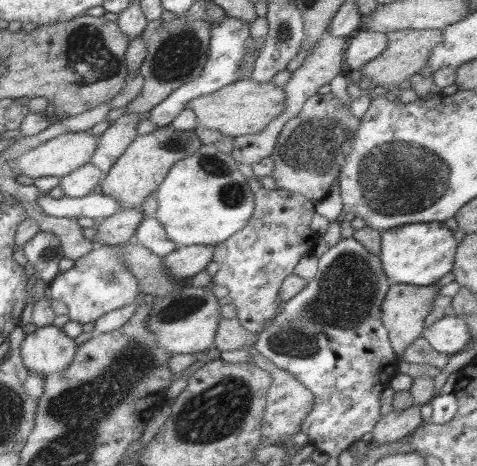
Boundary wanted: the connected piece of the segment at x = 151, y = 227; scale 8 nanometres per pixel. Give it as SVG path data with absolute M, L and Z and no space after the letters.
M143 217L135 230L133 241L161 258L179 247L167 239L165 230L154 217Z

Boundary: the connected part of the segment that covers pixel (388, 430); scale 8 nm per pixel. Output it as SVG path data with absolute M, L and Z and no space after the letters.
M413 404L400 411L392 409L383 415L373 427L370 444L391 444L416 429L422 422L419 408L419 405Z

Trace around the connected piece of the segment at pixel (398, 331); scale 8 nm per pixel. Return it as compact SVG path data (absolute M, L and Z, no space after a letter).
M390 283L388 291L381 303L381 320L387 330L388 340L395 356L401 356L415 339L420 338L425 322L425 316L431 311L433 299L438 295L440 286L433 283L429 286L418 287L414 284Z

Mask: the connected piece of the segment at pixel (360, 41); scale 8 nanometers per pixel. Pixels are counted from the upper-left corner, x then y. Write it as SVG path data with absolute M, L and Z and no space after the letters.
M356 30L345 47L345 64L354 75L360 68L379 56L385 50L388 40L386 33L368 30Z

